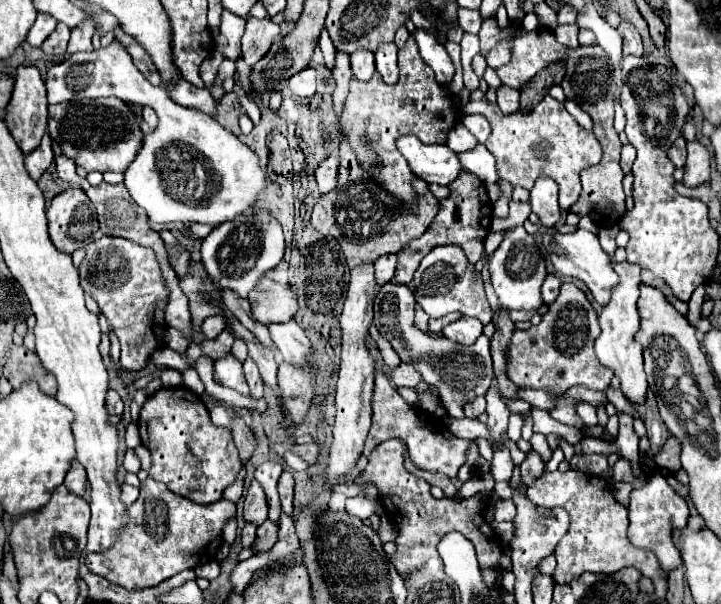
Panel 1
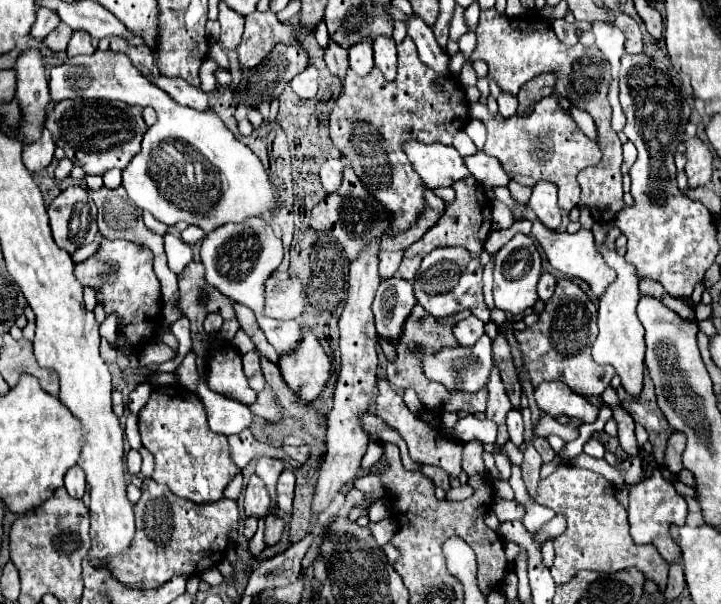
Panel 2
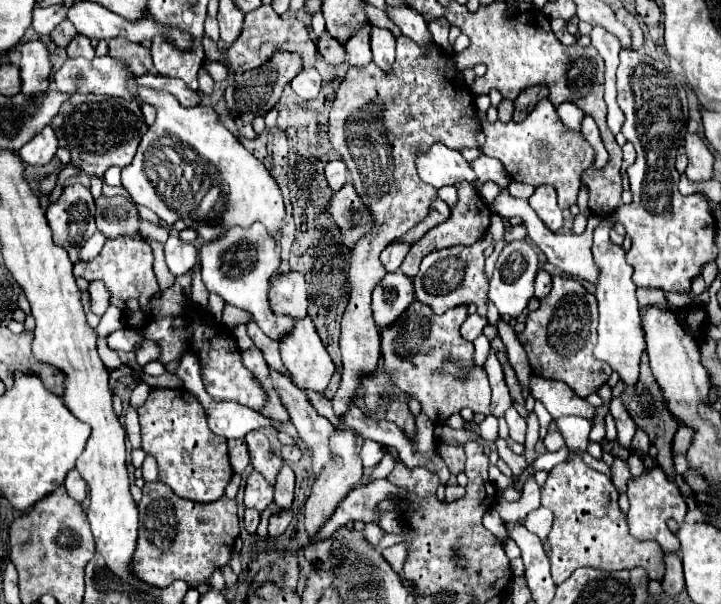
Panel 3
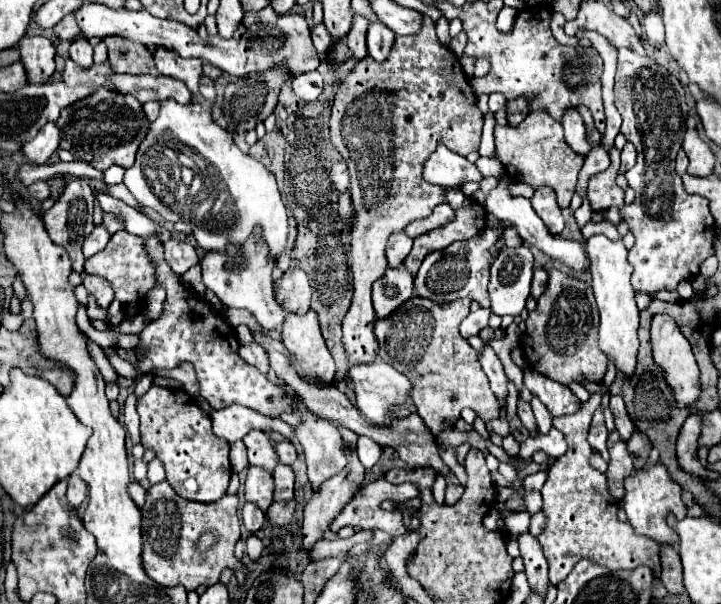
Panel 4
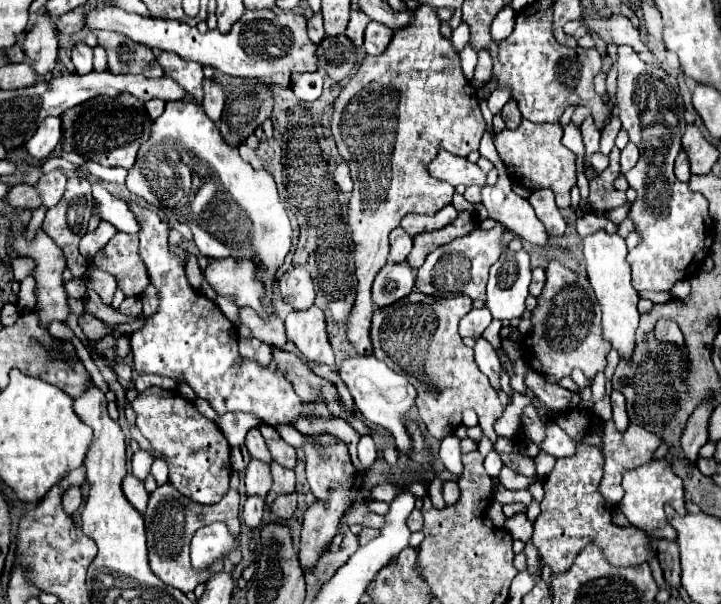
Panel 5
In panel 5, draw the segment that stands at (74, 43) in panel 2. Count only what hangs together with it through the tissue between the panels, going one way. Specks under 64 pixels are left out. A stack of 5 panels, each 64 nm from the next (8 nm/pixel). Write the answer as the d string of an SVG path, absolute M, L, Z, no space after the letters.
M78 42L72 48L72 64L76 68L76 74L92 72L92 48L88 48L84 42Z

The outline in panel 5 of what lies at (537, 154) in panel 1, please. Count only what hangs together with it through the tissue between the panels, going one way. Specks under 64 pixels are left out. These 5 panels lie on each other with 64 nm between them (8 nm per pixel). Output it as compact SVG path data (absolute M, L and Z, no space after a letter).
M522 120L516 130L502 130L494 136L494 146L508 168L512 182L518 186L540 190L548 188L556 196L558 208L570 206L570 190L576 184L576 154L572 154L562 142L562 126L560 124L532 124Z

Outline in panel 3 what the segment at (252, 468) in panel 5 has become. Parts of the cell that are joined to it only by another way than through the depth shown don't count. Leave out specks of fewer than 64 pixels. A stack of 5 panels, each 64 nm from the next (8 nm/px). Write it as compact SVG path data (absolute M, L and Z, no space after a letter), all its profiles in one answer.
M252 470L246 480L246 490L244 490L246 508L256 508L258 512L266 510L272 504L272 494L274 494L274 486L266 482L266 478L260 472Z

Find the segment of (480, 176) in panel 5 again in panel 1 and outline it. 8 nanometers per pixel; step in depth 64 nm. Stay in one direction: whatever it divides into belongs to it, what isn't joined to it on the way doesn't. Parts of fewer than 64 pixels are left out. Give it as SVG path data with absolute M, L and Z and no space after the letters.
M402 136L398 150L408 160L412 172L428 184L448 186L462 172L458 154L446 144L422 144L416 136Z

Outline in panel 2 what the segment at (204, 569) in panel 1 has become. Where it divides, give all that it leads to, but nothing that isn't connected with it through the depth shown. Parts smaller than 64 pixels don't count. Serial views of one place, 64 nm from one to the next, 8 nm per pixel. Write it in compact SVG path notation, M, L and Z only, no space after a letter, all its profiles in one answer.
M213 567L211 570L208 569L204 572L200 572L200 574L197 574L197 576L201 580L203 579L205 582L210 584L211 586L215 586L224 580L222 574L219 572L217 567Z

